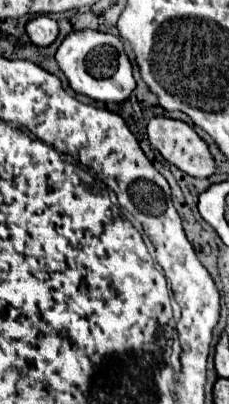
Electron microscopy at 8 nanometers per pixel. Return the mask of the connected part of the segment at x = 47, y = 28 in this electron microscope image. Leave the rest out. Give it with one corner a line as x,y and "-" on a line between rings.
38,16
26,24
26,32
28,32
32,44
50,46
58,36
58,24
56,24
56,20
52,20
48,16

